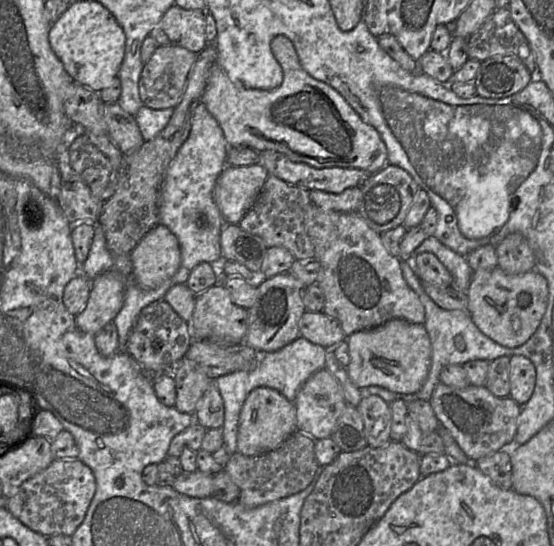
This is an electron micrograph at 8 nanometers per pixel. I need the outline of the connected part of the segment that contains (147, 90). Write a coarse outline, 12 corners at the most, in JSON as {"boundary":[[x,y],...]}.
{"boundary":[[158,45],[140,74],[152,109],[175,108],[196,55]]}

